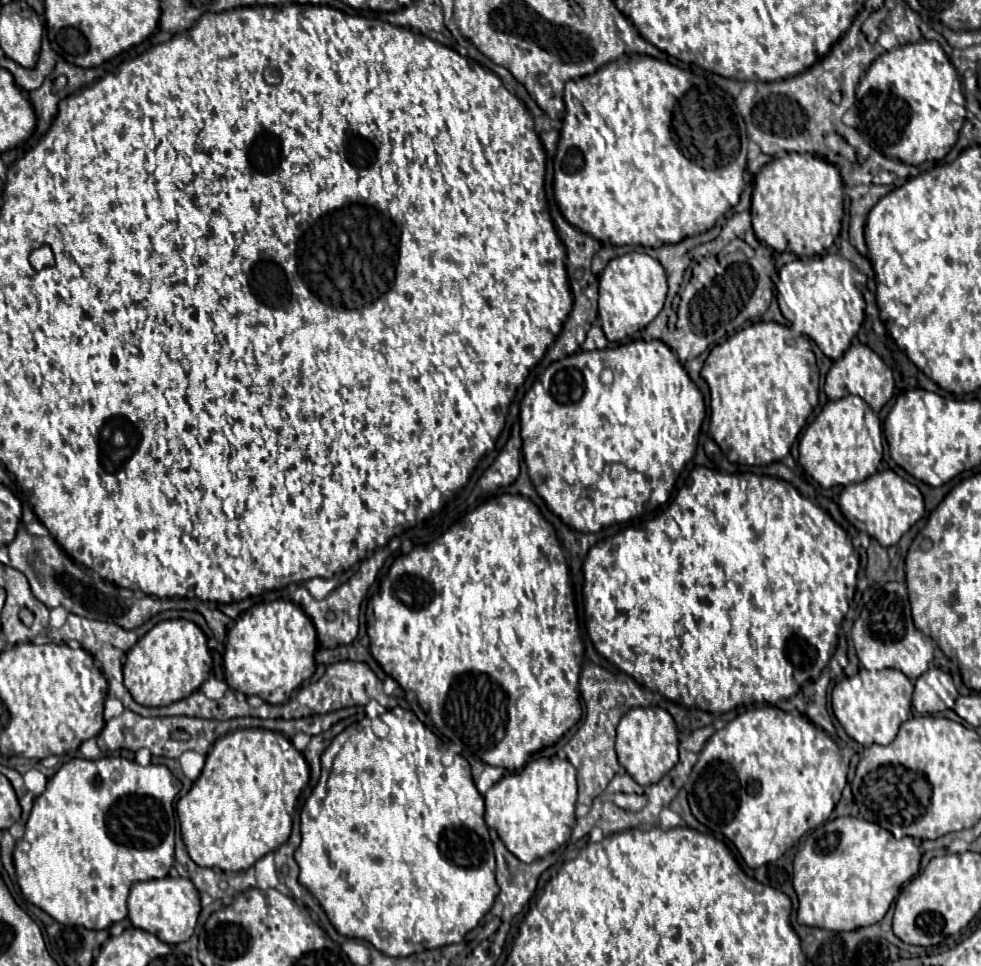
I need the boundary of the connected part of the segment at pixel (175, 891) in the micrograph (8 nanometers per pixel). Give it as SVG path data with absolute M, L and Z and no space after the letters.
M161 878L137 882L129 894L129 918L135 928L155 934L161 942L179 944L191 938L201 912L199 892L189 878Z

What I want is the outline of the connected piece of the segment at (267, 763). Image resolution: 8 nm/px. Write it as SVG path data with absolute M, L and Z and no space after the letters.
M239 728L219 738L207 754L201 776L193 782L193 788L177 802L181 834L185 846L189 844L187 852L191 860L203 868L239 872L251 868L265 854L275 852L281 844L287 842L291 834L291 814L307 782L307 760L299 750L293 748L293 744L283 734L265 728Z

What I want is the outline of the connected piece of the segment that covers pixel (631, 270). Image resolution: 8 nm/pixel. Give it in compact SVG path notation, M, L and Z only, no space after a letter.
M627 252L611 260L599 274L599 324L609 342L623 340L637 330L643 330L663 308L667 296L667 278L659 260Z

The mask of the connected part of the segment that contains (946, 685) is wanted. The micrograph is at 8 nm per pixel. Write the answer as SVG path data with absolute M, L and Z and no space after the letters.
M932 667L915 682L911 702L912 707L919 714L939 714L946 708L953 708L955 698L957 698L957 690L953 678L949 673Z

